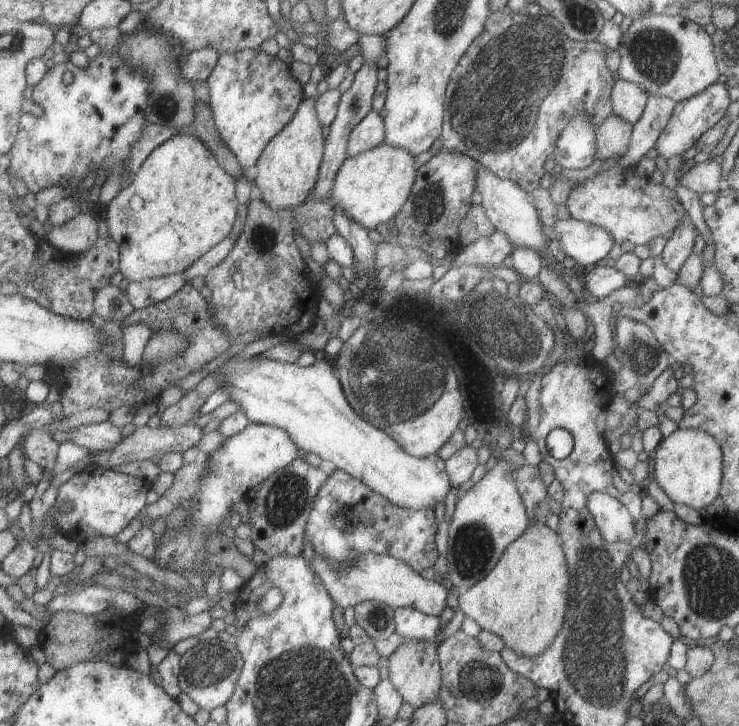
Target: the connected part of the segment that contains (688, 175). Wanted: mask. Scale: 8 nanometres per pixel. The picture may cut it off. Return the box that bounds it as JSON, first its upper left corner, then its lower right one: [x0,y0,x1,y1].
[677,160,723,196]

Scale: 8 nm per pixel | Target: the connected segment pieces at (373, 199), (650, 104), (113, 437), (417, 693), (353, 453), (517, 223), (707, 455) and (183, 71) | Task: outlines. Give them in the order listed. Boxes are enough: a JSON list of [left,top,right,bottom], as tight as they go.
[[331,140,421,230],[618,95,675,168],[49,420,125,452],[389,639,444,709],[217,355,452,509],[476,163,547,254],[650,429,722,510],[180,46,220,82]]

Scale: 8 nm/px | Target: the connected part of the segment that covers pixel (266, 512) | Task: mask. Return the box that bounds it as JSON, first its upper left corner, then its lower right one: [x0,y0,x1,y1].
[245,457,329,558]

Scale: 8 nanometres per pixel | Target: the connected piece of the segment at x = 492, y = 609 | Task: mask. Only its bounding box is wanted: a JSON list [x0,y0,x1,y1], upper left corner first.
[459,523,568,657]

